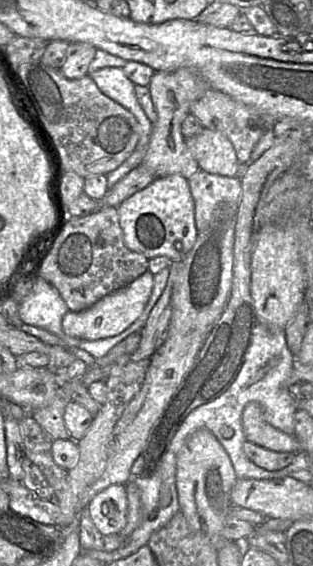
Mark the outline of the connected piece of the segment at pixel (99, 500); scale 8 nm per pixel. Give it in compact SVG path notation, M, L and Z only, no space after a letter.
M125 484L111 485L96 494L87 511L100 533L119 535L127 524L128 497Z

